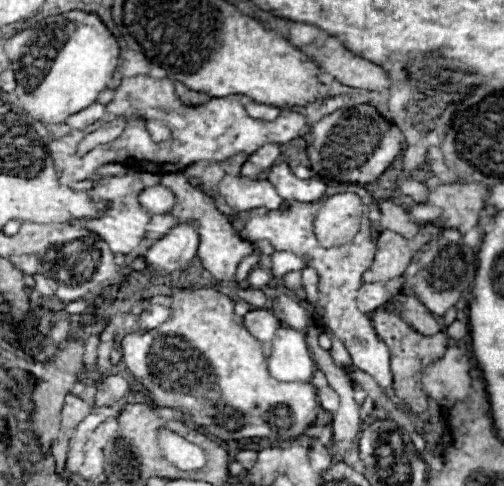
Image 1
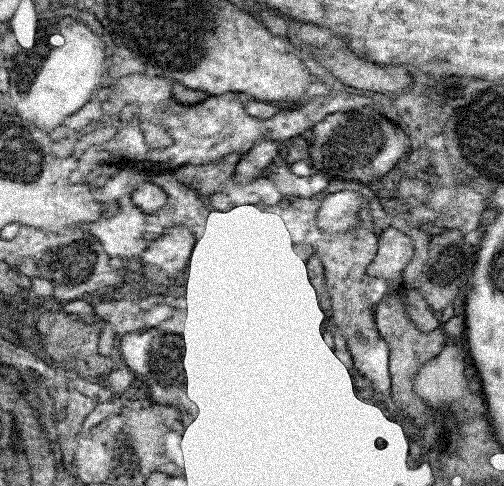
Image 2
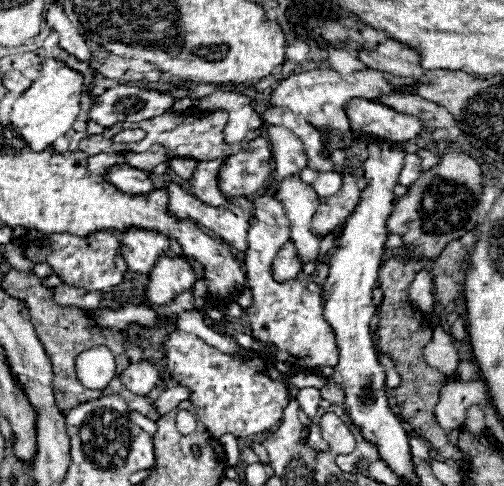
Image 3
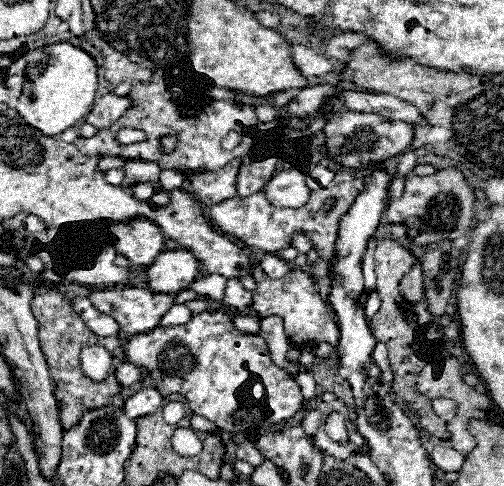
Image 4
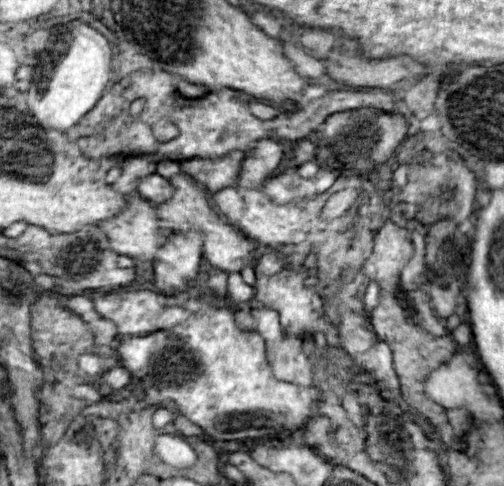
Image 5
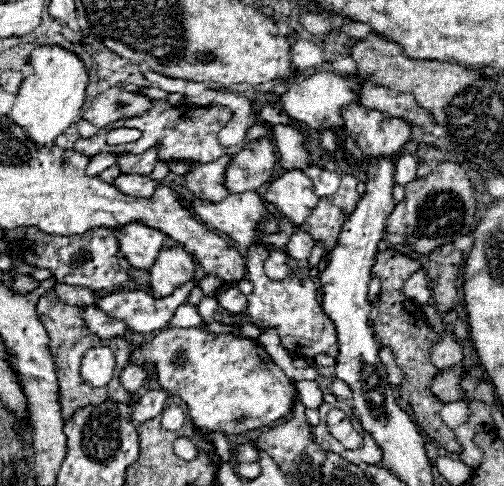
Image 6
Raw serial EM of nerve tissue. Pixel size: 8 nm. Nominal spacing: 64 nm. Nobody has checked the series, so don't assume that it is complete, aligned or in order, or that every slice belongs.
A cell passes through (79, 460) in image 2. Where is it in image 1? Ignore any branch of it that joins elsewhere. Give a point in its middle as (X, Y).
(94, 452)

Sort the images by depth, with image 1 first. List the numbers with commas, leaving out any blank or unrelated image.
1, 2, 5, 4, 6, 3

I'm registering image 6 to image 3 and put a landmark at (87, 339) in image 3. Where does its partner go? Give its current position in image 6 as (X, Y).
(91, 337)

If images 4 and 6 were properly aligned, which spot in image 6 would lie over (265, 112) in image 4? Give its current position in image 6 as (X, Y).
(266, 109)

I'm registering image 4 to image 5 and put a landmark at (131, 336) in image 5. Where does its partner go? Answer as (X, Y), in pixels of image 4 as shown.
(130, 333)

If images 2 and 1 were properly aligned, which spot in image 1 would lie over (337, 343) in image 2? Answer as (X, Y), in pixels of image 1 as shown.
(334, 344)

